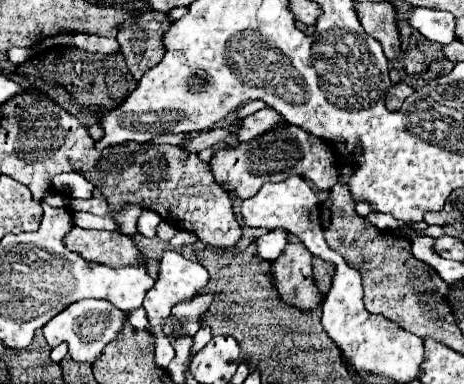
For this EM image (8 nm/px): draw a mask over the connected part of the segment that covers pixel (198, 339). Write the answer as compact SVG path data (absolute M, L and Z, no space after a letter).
M201 327L198 334L194 336L194 346L192 346L192 354L196 354L200 348L204 348L204 344L208 344L212 338L212 332L209 327Z

